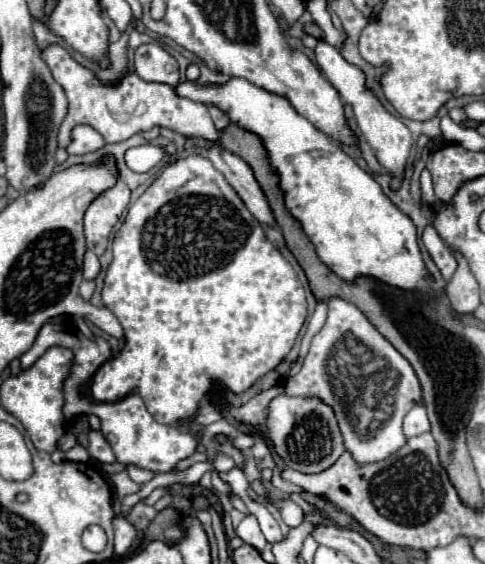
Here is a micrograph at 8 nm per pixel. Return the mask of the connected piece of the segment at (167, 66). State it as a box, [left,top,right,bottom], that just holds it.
[133,43,179,87]

